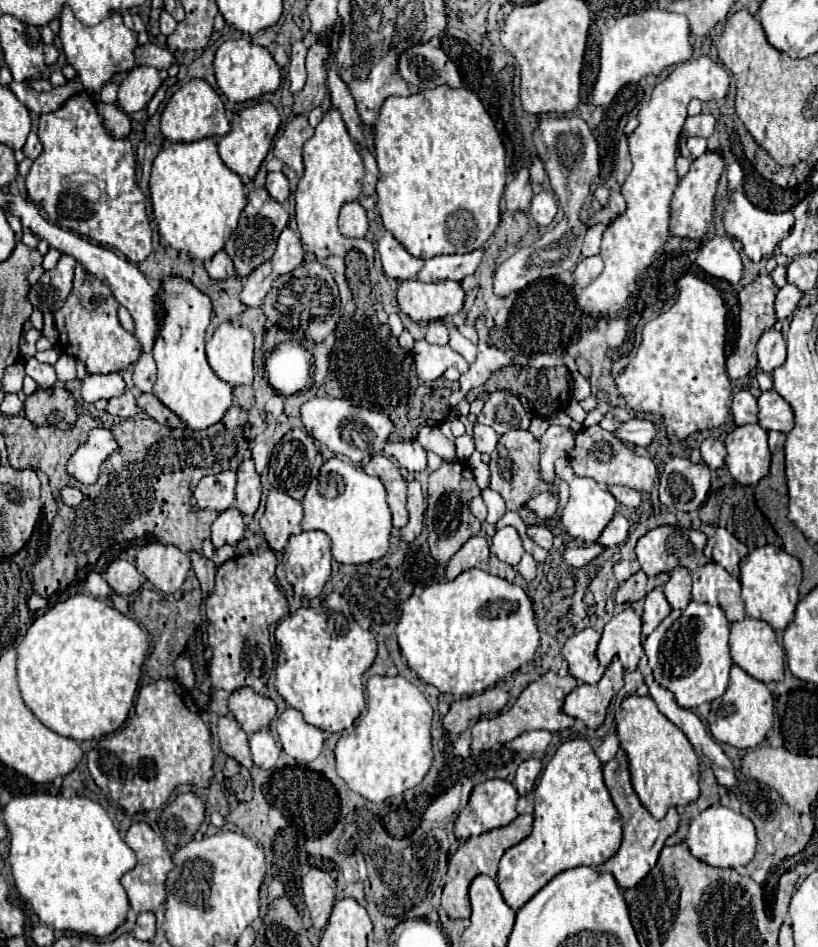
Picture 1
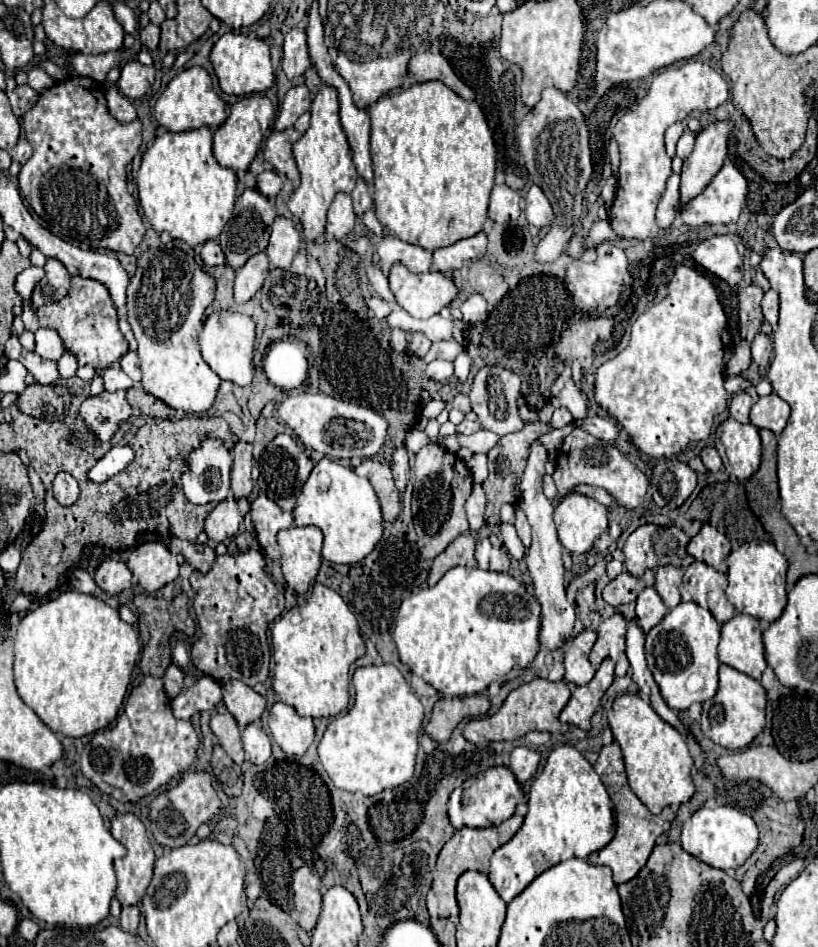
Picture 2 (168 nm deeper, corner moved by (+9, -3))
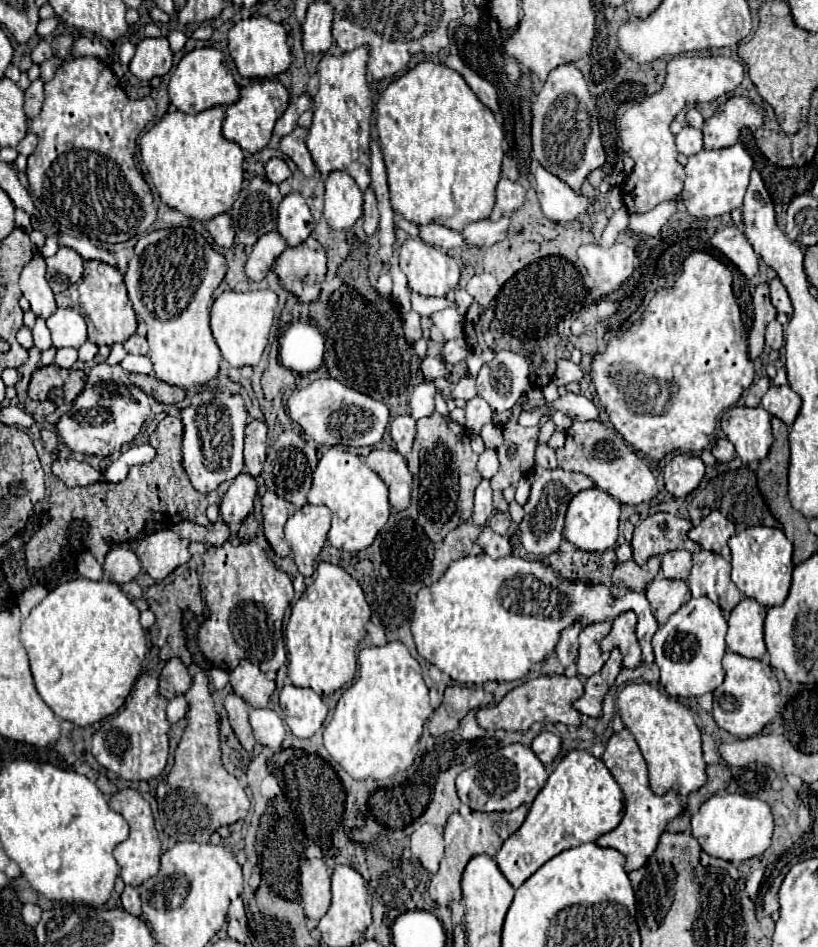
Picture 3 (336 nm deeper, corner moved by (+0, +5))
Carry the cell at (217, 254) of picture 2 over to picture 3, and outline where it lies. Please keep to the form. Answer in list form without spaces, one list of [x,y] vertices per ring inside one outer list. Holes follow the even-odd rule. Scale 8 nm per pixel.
[[[220,214],[218,218],[212,218],[206,222],[210,236],[214,238],[214,244],[220,248],[232,248],[234,246],[234,228],[228,214]]]

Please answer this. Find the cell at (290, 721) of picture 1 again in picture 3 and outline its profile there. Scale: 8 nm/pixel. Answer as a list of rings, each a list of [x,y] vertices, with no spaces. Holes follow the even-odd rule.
[[[292,684],[280,690],[280,708],[286,712],[284,720],[292,734],[298,738],[310,738],[326,720],[328,706],[310,688],[296,688]]]

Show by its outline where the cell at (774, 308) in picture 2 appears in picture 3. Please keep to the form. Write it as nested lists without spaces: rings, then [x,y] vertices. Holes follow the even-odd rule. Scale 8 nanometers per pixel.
[[[774,278],[774,280],[770,282],[770,298],[772,298],[772,304],[774,304],[774,308],[776,308],[778,312],[786,312],[788,316],[792,314],[792,304],[790,304],[788,292],[786,292],[784,284],[782,284],[778,278]]]

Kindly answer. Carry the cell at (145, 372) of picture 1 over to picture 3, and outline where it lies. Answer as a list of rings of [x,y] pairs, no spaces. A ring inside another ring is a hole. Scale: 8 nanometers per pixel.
[[[138,334],[130,336],[130,338],[124,342],[124,348],[126,348],[126,352],[130,352],[130,354],[140,354],[140,356],[144,356],[144,354],[148,352],[146,338],[142,338],[142,336],[138,336]]]

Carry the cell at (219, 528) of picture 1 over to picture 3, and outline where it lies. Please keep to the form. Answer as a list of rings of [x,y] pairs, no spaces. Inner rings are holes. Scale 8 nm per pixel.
[[[240,474],[220,502],[220,518],[226,524],[242,524],[250,514],[256,498],[256,480],[250,474]]]

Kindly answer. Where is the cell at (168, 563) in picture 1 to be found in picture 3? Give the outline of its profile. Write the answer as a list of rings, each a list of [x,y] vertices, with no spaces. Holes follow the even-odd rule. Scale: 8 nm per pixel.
[[[160,530],[142,538],[136,556],[142,562],[142,570],[158,582],[190,560],[190,552],[172,530]]]

